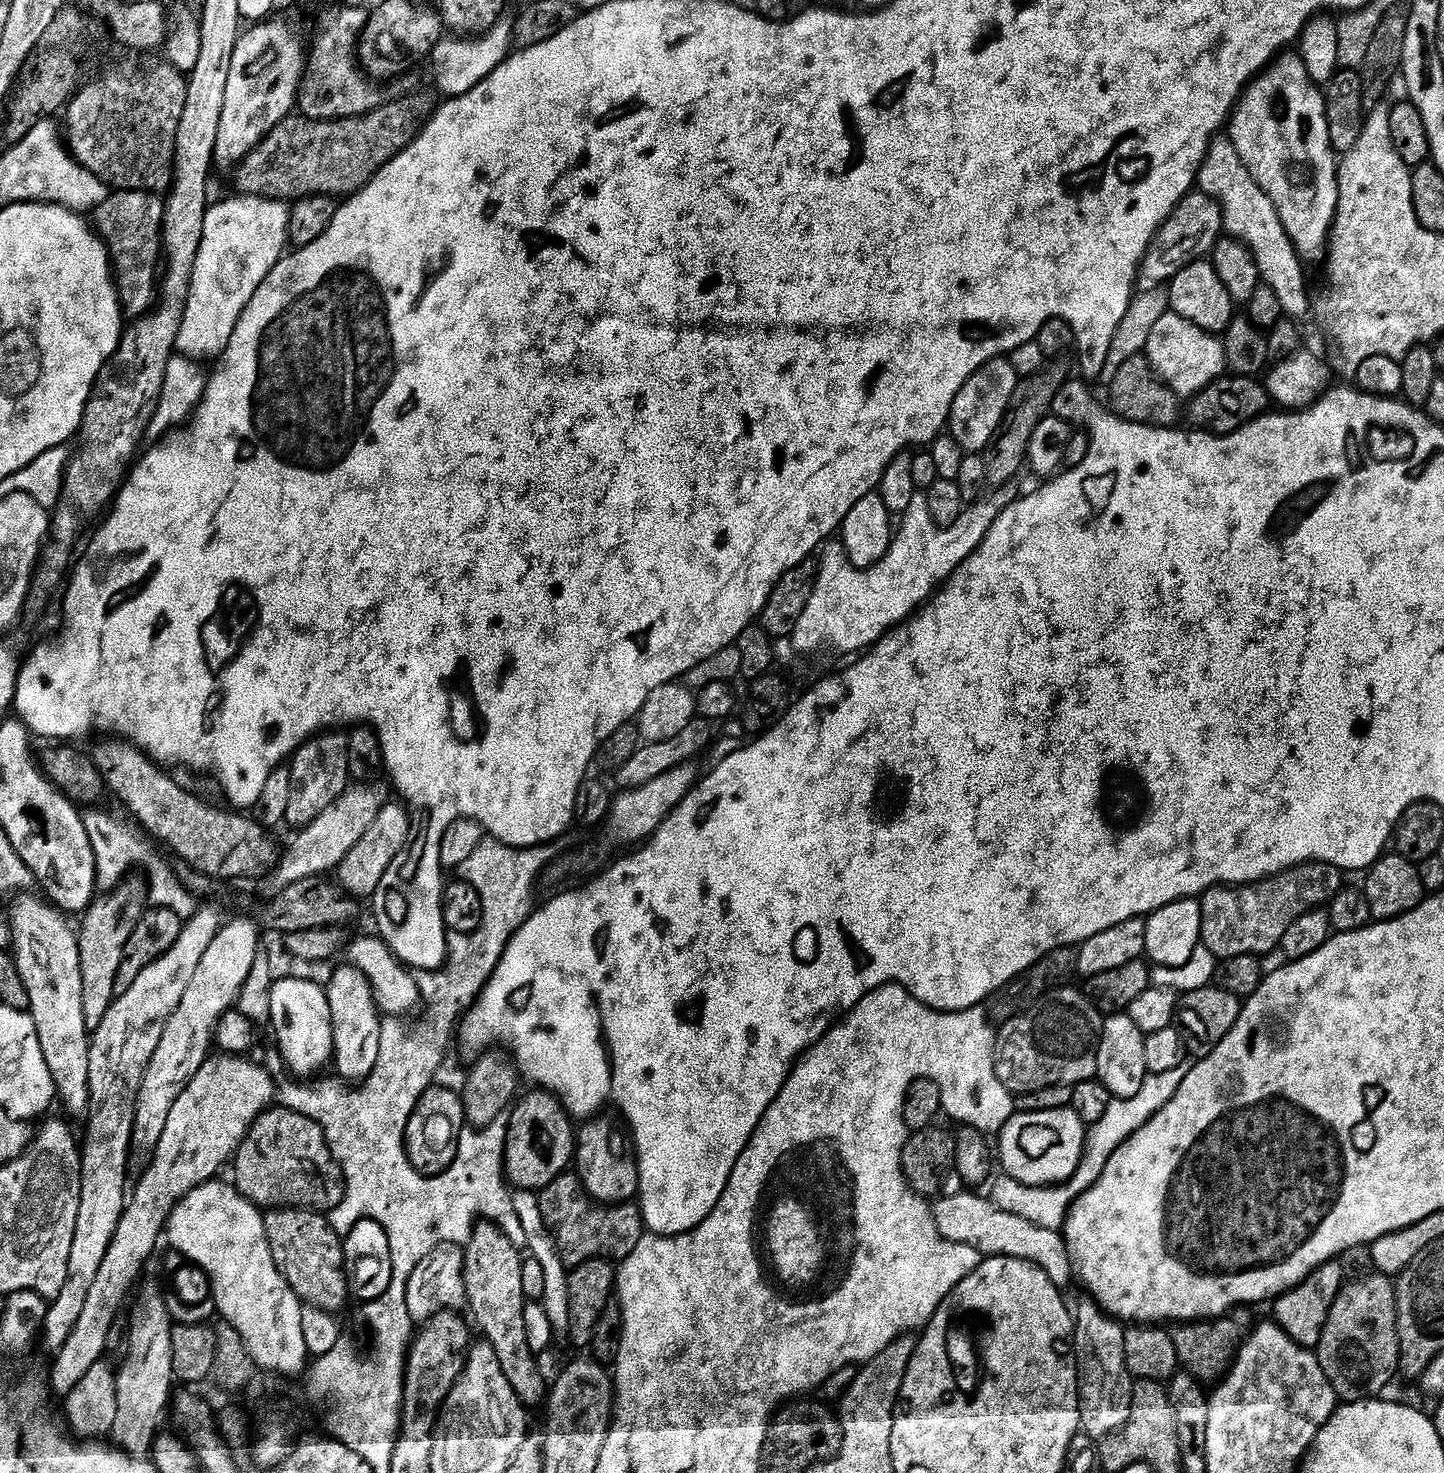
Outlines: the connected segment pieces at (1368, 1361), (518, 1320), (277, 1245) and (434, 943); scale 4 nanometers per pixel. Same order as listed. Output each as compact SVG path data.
M1371 1274L1365 1280L1345 1283L1338 1294L1326 1326L1322 1330L1320 1344L1314 1349L1322 1370L1336 1391L1337 1397L1344 1402L1370 1400L1381 1395L1380 1392L1392 1379L1397 1379L1400 1367L1400 1339L1396 1329L1396 1285L1387 1276Z
M494 1222L477 1223L472 1237L463 1245L464 1285L468 1295L467 1307L472 1307L472 1316L484 1331L483 1339L492 1347L494 1354L498 1354L498 1362L502 1362L502 1372L506 1374L514 1394L518 1394L525 1409L533 1410L545 1403L546 1384L544 1388L544 1376L536 1369L537 1357L527 1345L523 1317L526 1303L524 1268L520 1265L520 1252L516 1247Z
M274 1208L264 1212L264 1236L270 1242L277 1270L309 1308L339 1313L339 1308L350 1300L347 1270L344 1268L344 1241L341 1233L328 1223L327 1215L302 1208Z
M399 860L396 864L390 864L386 870L386 874L382 874L382 878L379 880L380 885L376 891L375 896L371 897L370 904L376 907L376 924L380 927L380 932L378 931L379 939L383 940L387 944L388 949L391 950L392 955L400 961L401 964L407 966L409 969L415 970L417 973L421 972L434 972L438 968L444 966L445 960L448 958L448 937L450 932L448 928L444 925L443 920L443 898L444 889L446 885L446 872L445 869L441 869L436 872L436 868L404 868L404 861Z

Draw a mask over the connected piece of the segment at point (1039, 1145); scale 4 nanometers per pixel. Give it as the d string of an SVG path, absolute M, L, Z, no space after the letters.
M1064 1106L1064 1108L1044 1108L1041 1112L1020 1112L1017 1111L1009 1120L1006 1122L1006 1126L998 1134L998 1140L1000 1140L1000 1152L998 1148L998 1164L1002 1169L1003 1175L1014 1178L1018 1182L1022 1182L1026 1186L1031 1188L1051 1188L1058 1184L1065 1184L1073 1174L1078 1170L1078 1166L1084 1160L1084 1149L1086 1147L1086 1125L1082 1118L1075 1113L1071 1106Z

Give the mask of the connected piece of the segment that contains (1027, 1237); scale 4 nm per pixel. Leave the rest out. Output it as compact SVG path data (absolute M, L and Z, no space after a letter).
M963 1190L956 1197L943 1197L935 1201L932 1217L936 1219L936 1228L943 1240L954 1244L974 1246L981 1257L1005 1256L1006 1258L1022 1258L1042 1270L1050 1282L1061 1290L1074 1280L1072 1259L1063 1235L1055 1228L1034 1226L1024 1218L1006 1214L1004 1210L992 1203L991 1199L975 1196L975 1191Z

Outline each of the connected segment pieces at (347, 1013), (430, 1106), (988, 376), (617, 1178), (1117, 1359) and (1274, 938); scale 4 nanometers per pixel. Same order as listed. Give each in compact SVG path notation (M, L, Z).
M355 968L345 969L334 971L332 981L326 984L334 1034L332 1060L334 1065L336 1064L335 1075L341 1081L363 1082L370 1074L370 1070L374 1070L374 1062L378 1062L382 1013L376 1007L376 999L372 996L372 988L368 985L366 974Z
M433 1086L422 1094L418 1106L414 1106L414 1114L410 1114L410 1122L404 1135L404 1149L410 1162L426 1176L436 1176L454 1162L459 1135L466 1127L464 1119L464 1101L461 1093L452 1088Z
M1008 358L992 360L968 380L958 398L952 403L950 435L958 442L958 446L964 449L965 453L983 453L985 451L983 448L988 443L989 447L997 439L998 433L1017 399L1016 387L1020 384L1020 376L1016 373L1012 362Z
M600 1114L579 1125L574 1172L597 1204L627 1204L637 1199L640 1190L636 1153L629 1133L606 1117Z
M1090 1298L1074 1308L1074 1351L1080 1370L1080 1427L1096 1442L1114 1434L1130 1416L1134 1377L1126 1366L1125 1325L1107 1316Z
M1296 864L1280 872L1276 876L1270 876L1261 880L1258 884L1246 884L1243 886L1217 886L1203 893L1200 900L1202 910L1202 930L1200 939L1203 947L1208 947L1208 952L1216 956L1217 961L1238 958L1239 956L1267 957L1267 952L1276 952L1280 947L1282 938L1286 938L1286 930L1298 922L1298 918L1305 916L1307 912L1324 910L1331 905L1332 899L1345 887L1345 873L1335 868L1332 864Z

